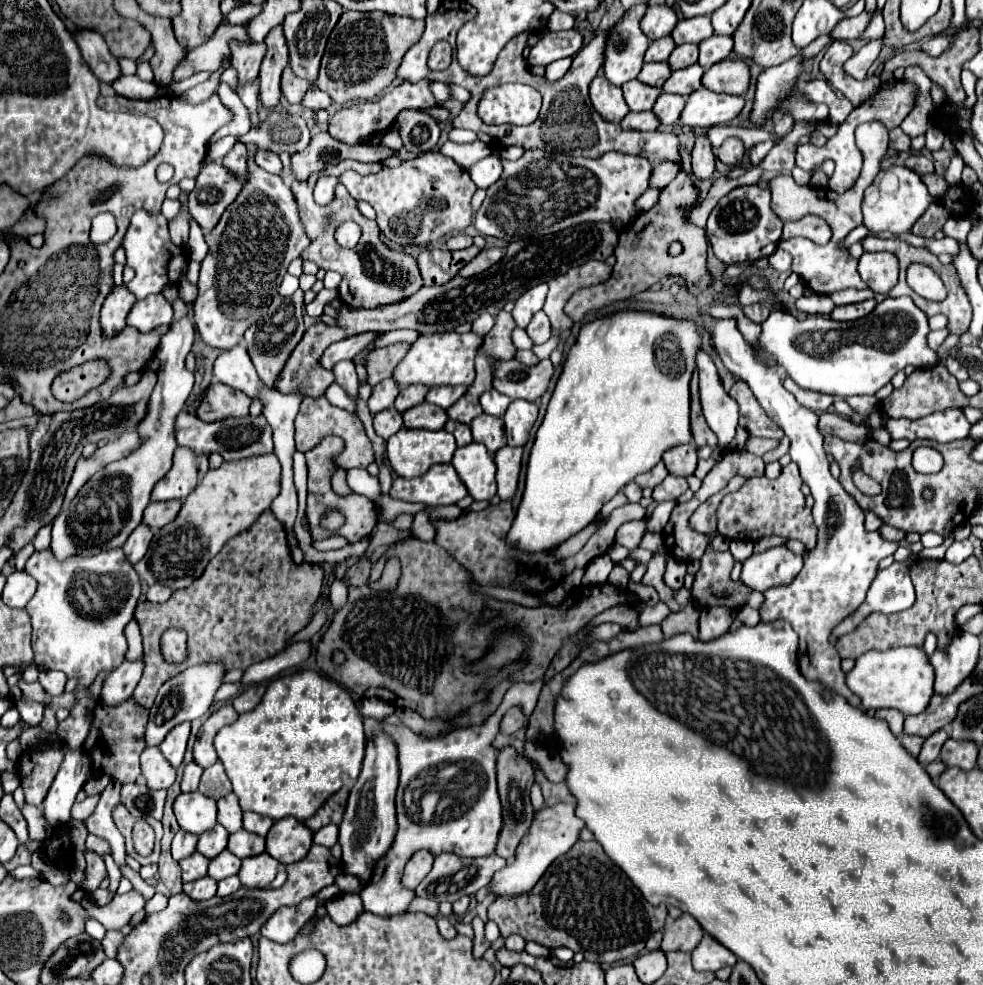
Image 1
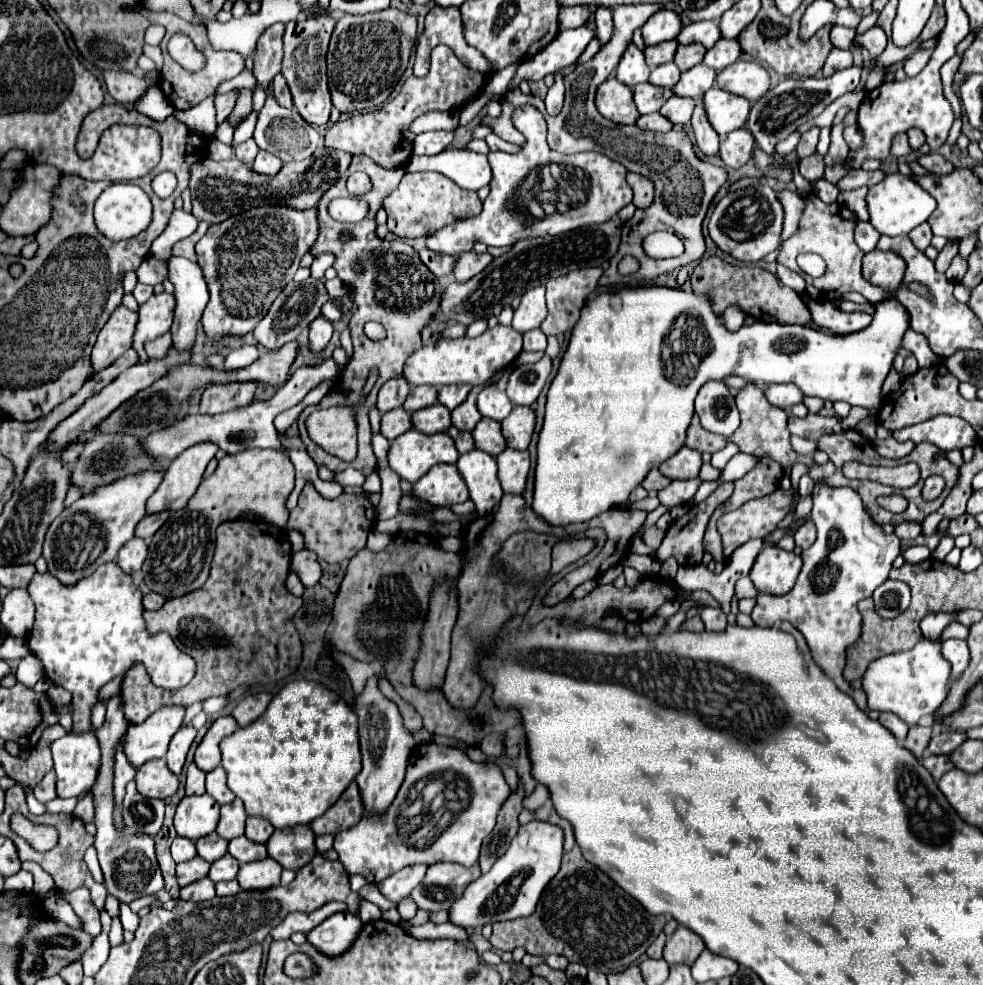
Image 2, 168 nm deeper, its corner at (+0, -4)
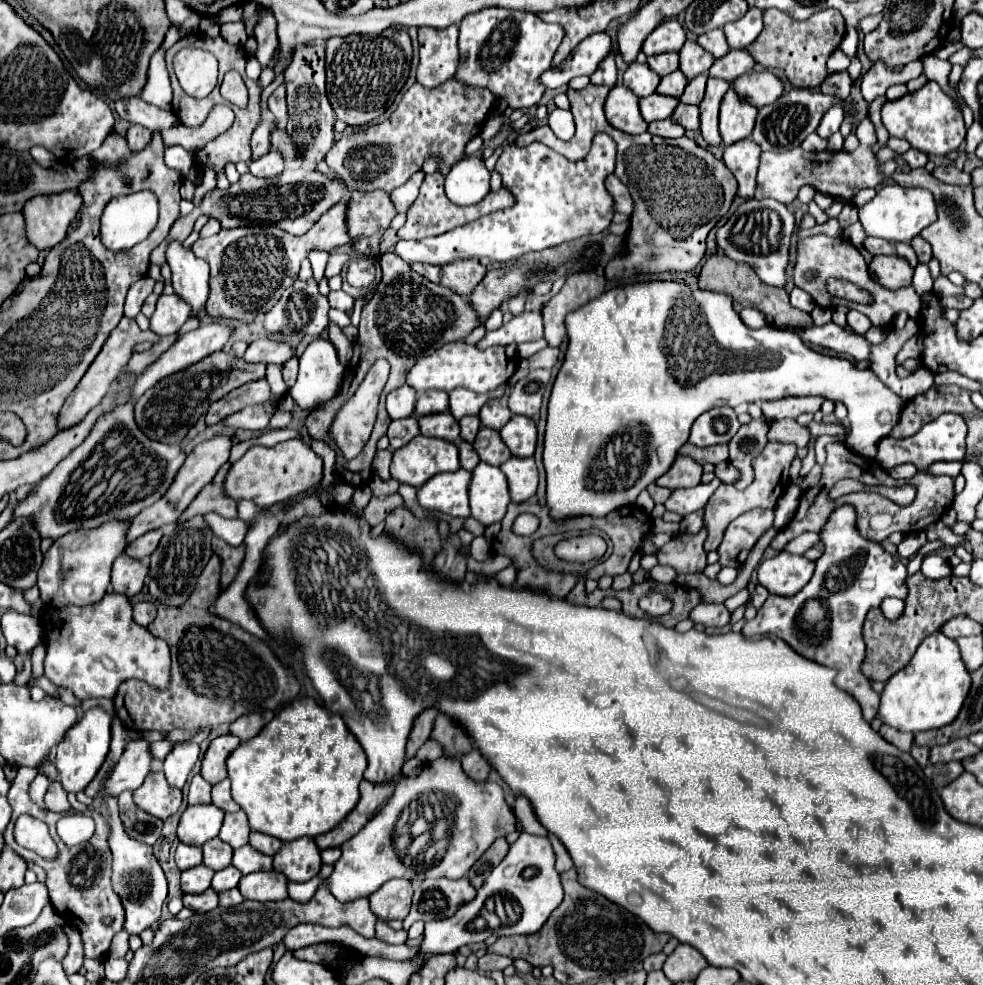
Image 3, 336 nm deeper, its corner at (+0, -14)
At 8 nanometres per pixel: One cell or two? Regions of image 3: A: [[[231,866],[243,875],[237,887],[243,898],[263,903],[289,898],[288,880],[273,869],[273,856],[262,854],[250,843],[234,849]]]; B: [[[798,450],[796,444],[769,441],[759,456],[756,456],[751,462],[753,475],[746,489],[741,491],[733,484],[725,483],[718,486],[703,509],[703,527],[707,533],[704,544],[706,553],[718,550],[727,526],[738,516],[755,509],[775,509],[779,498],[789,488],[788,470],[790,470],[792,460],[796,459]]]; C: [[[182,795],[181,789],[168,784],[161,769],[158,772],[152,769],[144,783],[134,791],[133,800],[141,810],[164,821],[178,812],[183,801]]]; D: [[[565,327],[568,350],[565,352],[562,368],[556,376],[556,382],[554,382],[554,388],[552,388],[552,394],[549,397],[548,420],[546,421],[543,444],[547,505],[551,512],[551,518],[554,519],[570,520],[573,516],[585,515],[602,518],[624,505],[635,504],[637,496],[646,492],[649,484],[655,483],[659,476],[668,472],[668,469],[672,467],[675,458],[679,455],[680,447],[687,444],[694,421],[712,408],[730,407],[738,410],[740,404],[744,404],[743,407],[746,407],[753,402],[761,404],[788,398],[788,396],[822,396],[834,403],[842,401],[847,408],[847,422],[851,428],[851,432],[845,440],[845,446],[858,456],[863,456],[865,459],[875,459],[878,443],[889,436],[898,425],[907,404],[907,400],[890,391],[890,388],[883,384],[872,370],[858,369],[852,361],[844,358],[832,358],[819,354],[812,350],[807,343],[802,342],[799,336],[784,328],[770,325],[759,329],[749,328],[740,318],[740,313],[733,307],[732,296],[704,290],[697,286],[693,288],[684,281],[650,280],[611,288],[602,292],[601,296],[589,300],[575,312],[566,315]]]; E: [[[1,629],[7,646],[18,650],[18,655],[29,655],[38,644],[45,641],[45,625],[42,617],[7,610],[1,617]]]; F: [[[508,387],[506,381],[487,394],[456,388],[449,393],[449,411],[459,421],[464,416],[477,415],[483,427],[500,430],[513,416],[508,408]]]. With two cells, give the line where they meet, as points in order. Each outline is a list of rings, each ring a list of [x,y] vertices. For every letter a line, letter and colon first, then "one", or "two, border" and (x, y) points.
A: two, border (273, 869), (253, 871), (243, 875)
B: one
C: one
D: one
E: one
F: two, border (506, 395), (490, 399), (479, 410), (477, 415)

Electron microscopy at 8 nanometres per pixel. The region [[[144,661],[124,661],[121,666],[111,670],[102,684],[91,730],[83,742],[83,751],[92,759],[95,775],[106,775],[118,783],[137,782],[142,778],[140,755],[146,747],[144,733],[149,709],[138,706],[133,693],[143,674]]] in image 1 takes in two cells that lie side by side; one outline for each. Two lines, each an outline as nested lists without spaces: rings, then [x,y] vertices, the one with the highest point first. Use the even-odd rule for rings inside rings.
[[[124,661],[121,666],[111,670],[102,684],[99,700],[106,706],[117,707],[133,697],[134,690],[143,674],[144,661]]]
[[[133,697],[121,706],[106,706],[98,700],[91,730],[83,742],[83,751],[92,759],[95,775],[106,775],[118,783],[137,782],[142,778],[140,755],[146,747],[144,733],[149,716],[149,709],[138,706]]]

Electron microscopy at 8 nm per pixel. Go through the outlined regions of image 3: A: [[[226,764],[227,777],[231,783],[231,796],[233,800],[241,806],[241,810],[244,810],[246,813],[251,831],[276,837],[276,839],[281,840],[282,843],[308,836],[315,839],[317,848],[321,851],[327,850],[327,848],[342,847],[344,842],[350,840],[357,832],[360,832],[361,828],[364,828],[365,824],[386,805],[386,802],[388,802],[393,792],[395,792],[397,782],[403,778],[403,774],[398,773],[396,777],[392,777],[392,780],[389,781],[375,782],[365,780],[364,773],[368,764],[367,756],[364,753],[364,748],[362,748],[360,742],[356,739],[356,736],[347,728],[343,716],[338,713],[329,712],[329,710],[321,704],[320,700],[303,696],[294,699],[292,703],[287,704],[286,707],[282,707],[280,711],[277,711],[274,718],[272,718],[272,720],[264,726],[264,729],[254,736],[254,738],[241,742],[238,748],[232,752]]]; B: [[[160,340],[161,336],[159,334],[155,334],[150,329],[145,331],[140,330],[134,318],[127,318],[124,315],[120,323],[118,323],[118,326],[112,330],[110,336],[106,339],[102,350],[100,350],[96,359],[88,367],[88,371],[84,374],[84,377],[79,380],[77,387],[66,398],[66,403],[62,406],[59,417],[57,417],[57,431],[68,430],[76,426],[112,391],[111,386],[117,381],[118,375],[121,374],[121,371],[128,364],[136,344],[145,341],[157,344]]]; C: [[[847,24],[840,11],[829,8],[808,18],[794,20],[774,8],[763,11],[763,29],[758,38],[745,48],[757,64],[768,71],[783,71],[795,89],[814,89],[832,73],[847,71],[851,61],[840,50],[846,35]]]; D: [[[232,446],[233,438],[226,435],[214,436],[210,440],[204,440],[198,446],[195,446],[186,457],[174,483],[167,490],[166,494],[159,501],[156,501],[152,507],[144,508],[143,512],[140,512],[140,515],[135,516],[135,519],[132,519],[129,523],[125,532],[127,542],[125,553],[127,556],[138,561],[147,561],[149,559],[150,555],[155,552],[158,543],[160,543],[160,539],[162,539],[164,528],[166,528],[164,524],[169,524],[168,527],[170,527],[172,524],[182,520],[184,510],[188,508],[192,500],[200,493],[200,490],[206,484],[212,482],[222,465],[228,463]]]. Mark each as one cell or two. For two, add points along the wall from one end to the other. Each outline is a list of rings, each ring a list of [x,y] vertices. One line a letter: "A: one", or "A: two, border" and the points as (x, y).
A: two, border (363, 778), (358, 787), (359, 799), (352, 809), (330, 831), (325, 831), (314, 838)
B: one
C: two, border (839, 47), (826, 60), (825, 69), (827, 74)
D: two, border (163, 528), (147, 531), (127, 543)

